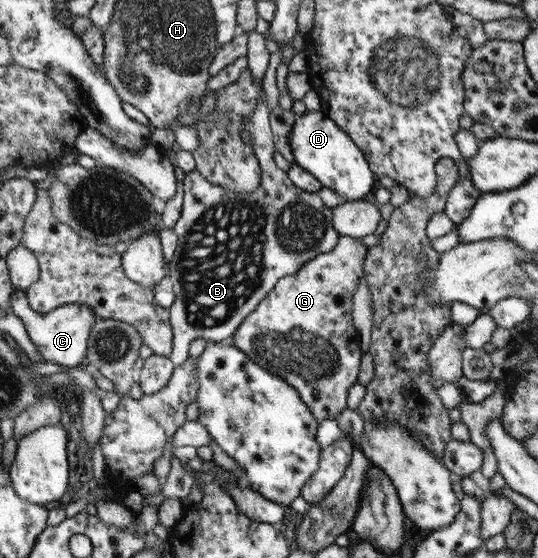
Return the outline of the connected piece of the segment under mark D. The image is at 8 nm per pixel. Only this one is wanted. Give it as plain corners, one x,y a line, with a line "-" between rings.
307,110
296,116
295,123
289,134
294,160
305,171
313,174
323,185
333,189
346,201
364,199
369,192
377,187
378,177
370,170
360,147
322,111

